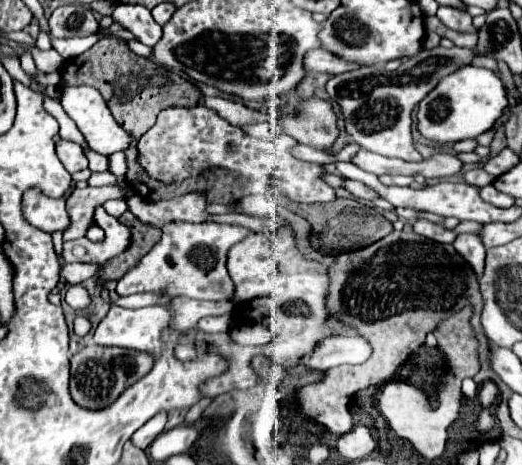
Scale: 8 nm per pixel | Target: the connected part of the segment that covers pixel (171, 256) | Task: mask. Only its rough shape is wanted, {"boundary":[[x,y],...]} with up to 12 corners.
{"boundary":[[165,223],[161,241],[117,283],[231,301],[227,251],[251,231]]}

